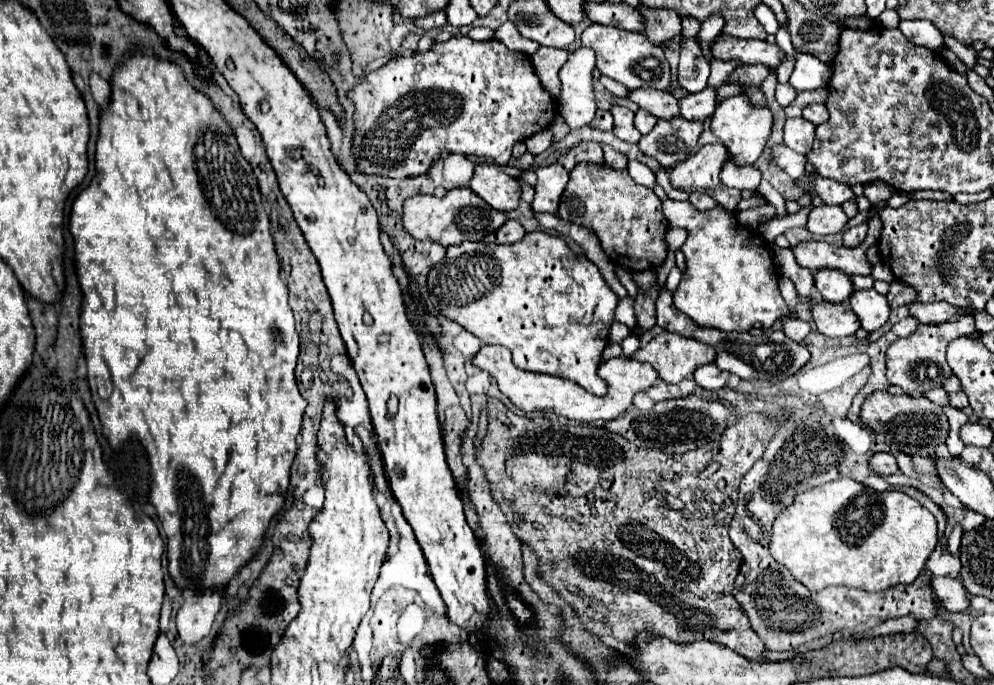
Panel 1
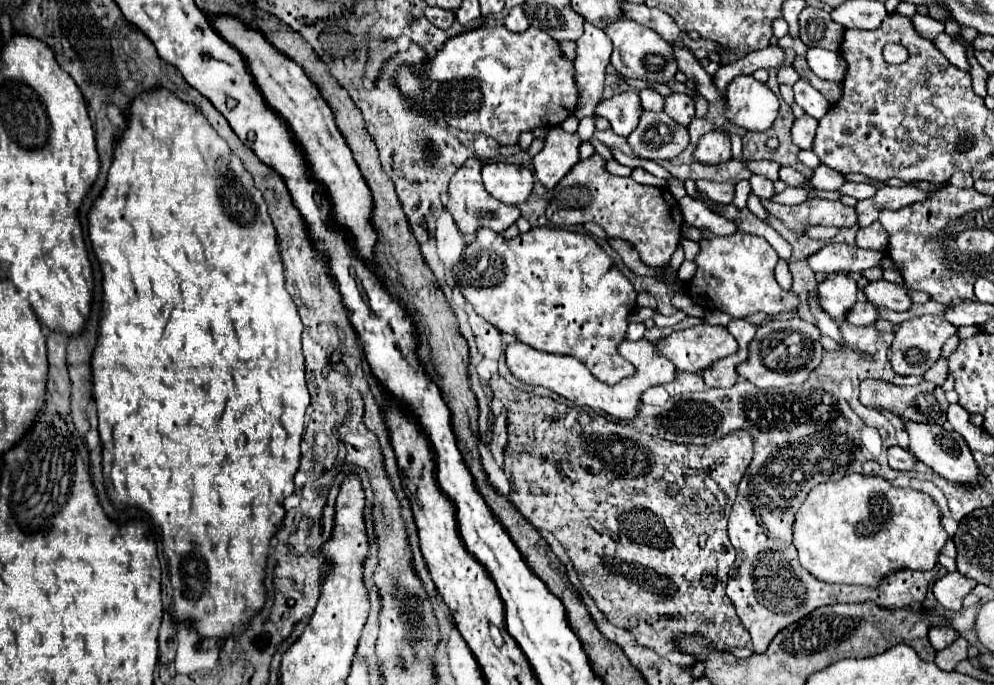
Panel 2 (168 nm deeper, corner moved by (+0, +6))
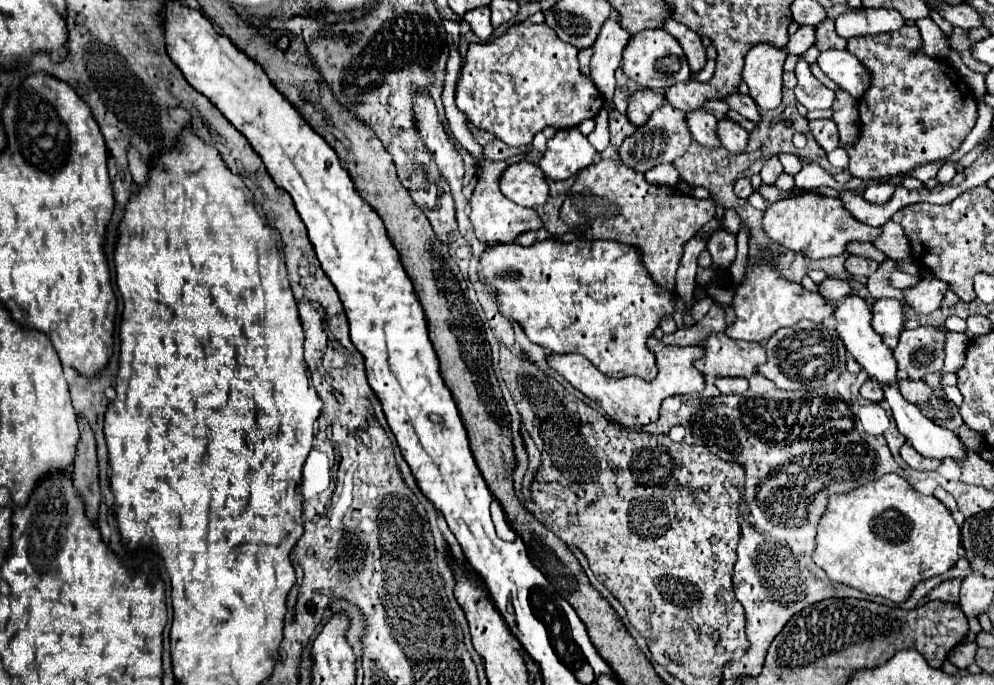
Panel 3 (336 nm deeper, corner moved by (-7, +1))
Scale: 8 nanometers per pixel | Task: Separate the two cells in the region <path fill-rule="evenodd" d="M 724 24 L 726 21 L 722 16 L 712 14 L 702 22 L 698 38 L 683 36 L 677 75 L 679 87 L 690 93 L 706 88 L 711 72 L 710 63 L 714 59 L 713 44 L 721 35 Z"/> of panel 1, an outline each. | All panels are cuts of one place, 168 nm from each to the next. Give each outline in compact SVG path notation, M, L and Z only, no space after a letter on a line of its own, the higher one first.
M712 14L712 16L706 18L701 24L697 41L700 43L700 48L703 52L702 54L704 54L704 57L709 63L714 59L712 54L713 44L715 43L717 36L721 35L724 24L726 24L726 21L722 16L718 16L717 14Z
M683 36L681 42L677 75L679 87L690 93L700 92L708 83L710 63L702 54L697 38Z

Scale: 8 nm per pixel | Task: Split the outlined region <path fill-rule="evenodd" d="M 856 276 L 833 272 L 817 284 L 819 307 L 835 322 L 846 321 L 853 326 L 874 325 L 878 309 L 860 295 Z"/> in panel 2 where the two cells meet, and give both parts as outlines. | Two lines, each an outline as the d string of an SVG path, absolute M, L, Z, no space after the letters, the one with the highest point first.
M833 272L817 284L819 307L835 322L845 321L847 309L855 306L860 291L856 276L847 272Z
M861 295L858 296L855 306L847 309L845 315L846 322L859 327L874 325L877 318L878 309Z

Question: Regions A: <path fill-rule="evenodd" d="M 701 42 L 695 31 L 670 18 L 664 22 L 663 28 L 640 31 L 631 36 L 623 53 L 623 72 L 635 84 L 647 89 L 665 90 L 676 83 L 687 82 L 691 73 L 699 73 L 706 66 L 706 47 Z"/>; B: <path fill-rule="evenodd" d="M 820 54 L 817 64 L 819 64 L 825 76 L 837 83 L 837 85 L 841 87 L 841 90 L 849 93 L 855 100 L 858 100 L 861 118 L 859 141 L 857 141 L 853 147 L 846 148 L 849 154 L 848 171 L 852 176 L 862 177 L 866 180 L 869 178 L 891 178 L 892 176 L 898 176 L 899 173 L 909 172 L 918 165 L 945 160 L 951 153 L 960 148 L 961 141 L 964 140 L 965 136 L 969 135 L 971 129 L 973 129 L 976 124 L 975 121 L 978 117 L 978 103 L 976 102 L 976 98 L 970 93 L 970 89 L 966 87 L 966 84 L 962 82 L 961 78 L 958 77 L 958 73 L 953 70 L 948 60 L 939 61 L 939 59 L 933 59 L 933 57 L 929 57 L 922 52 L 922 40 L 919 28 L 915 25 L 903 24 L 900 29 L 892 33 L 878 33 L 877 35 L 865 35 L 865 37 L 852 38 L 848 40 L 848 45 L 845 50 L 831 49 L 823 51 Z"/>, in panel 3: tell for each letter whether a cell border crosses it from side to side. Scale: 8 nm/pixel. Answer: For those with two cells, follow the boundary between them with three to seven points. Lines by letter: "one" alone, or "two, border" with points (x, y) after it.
A: two, border (661, 28), (664, 28), (678, 41), (692, 72)
B: two, border (845, 48), (871, 74), (870, 85), (860, 97), (860, 100)

